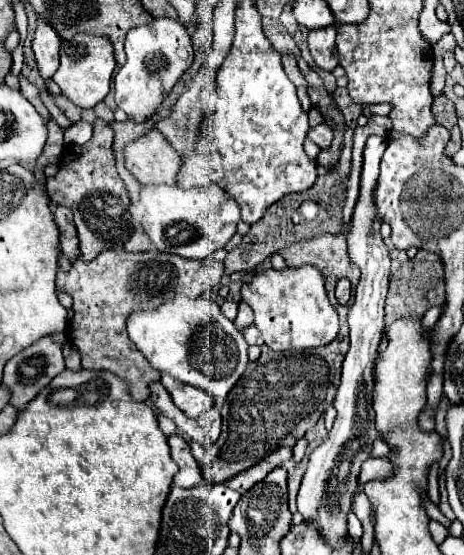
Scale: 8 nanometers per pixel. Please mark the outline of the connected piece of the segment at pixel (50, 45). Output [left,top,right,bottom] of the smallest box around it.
[32,18,60,80]

